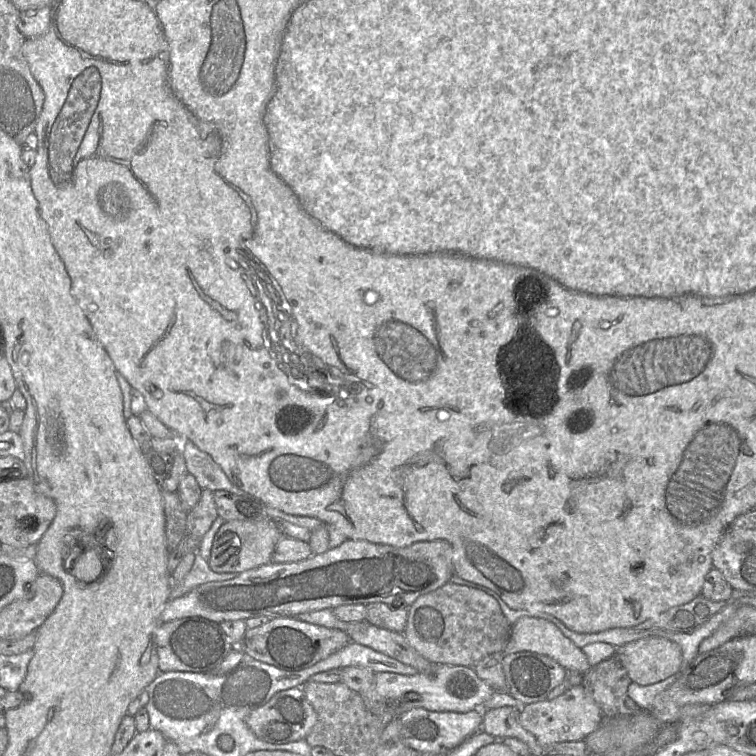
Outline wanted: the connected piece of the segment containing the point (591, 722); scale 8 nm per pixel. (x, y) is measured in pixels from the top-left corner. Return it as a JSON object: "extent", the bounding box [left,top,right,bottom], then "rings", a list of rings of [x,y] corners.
{"extent":[519,684,603,746],"rings":[[[582,684],[568,687],[563,694],[552,700],[545,699],[519,708],[521,725],[543,746],[584,740],[599,726],[603,718],[601,708],[586,692]]]}

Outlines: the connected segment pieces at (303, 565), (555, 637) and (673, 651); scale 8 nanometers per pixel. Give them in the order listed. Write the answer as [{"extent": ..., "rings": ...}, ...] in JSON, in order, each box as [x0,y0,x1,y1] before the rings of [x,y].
[{"extent":[161,539,454,623],"rings":[[[347,539],[341,545],[296,562],[269,562],[237,574],[229,580],[201,584],[182,597],[169,599],[161,622],[185,617],[203,617],[221,623],[267,616],[296,617],[345,604],[382,602],[409,607],[418,597],[450,581],[454,575],[453,549],[445,540],[415,542],[399,548],[367,540]]]},{"extent":[504,616,591,674],"rings":[[[523,616],[511,625],[504,654],[523,651],[546,655],[566,671],[574,670],[584,674],[591,668],[583,650],[555,624],[543,618]]]},{"extent":[618,636,683,685],"rings":[[[653,636],[629,642],[618,649],[632,682],[650,685],[678,672],[683,660],[681,647]]]}]

